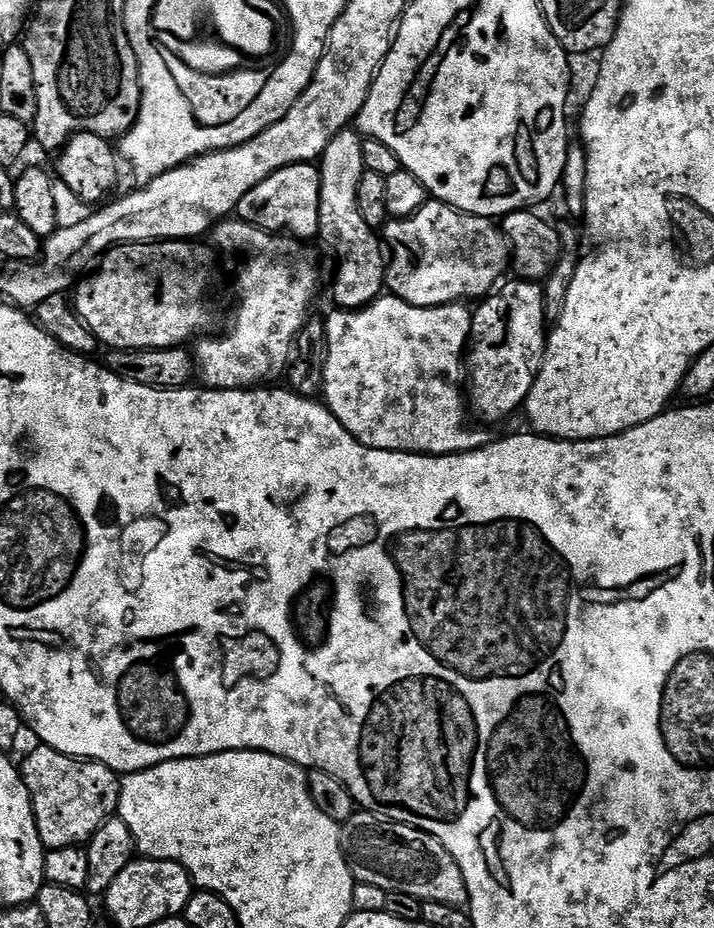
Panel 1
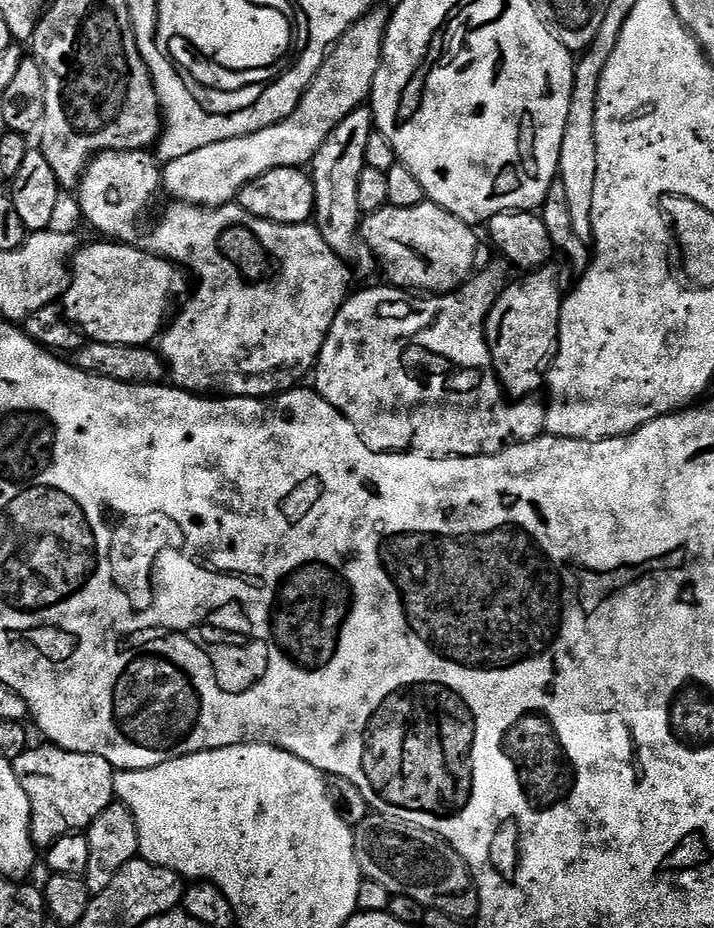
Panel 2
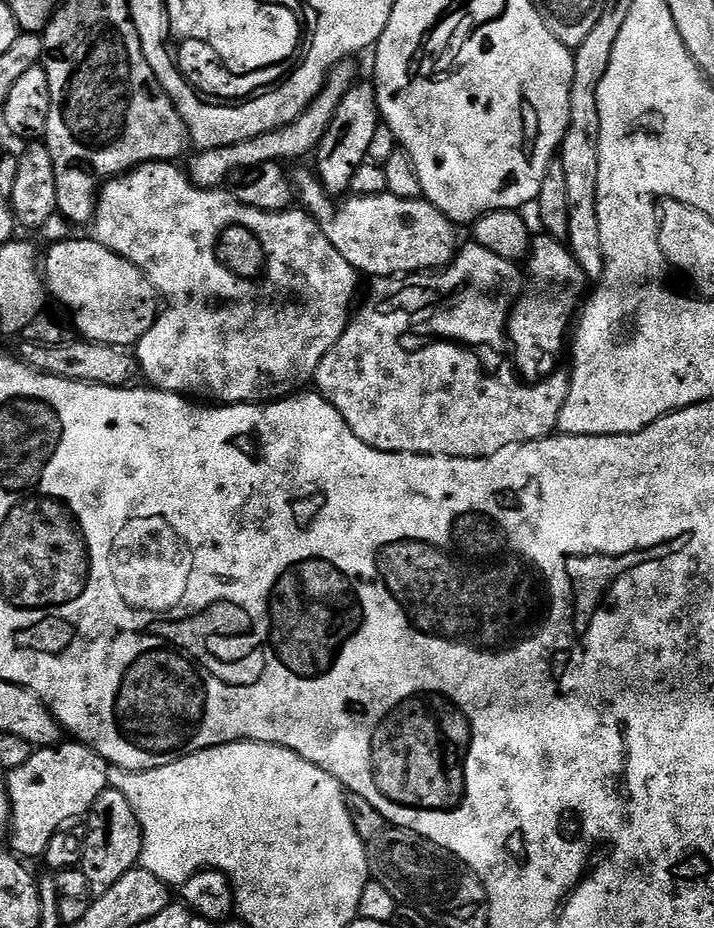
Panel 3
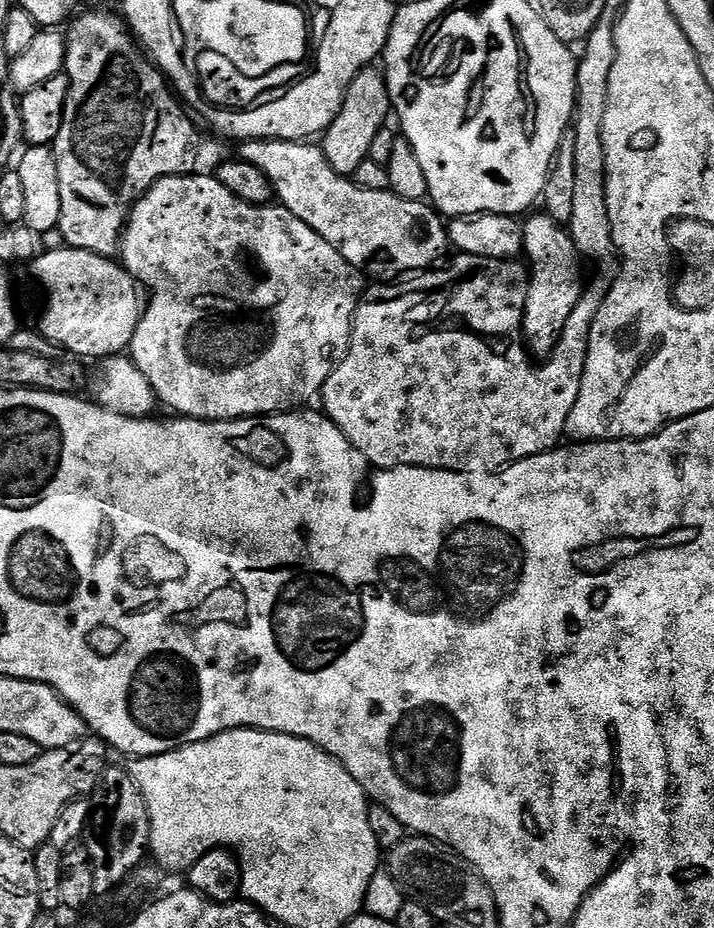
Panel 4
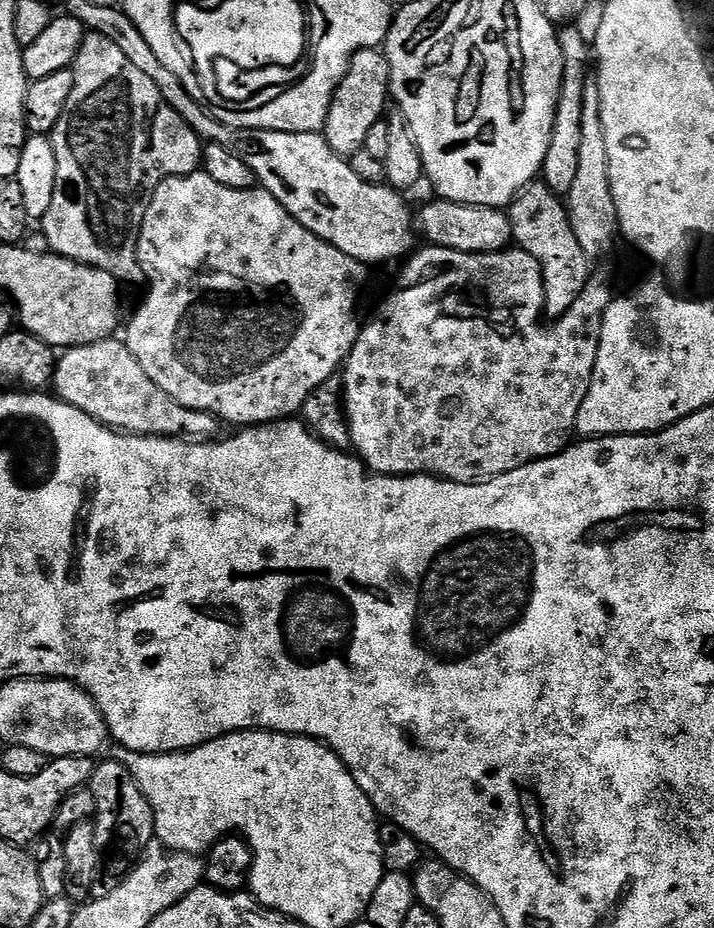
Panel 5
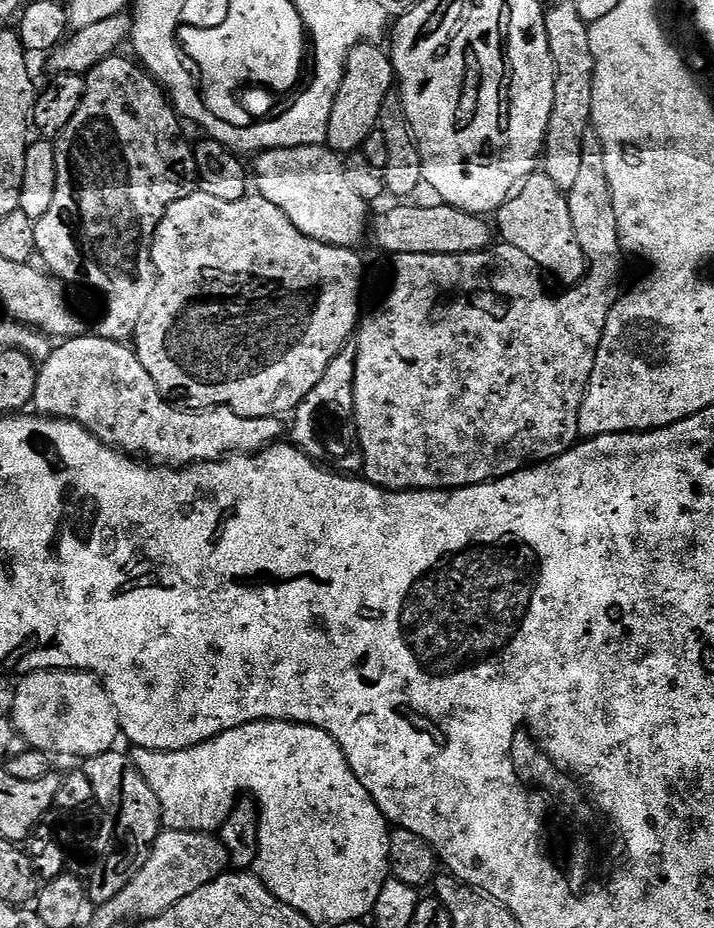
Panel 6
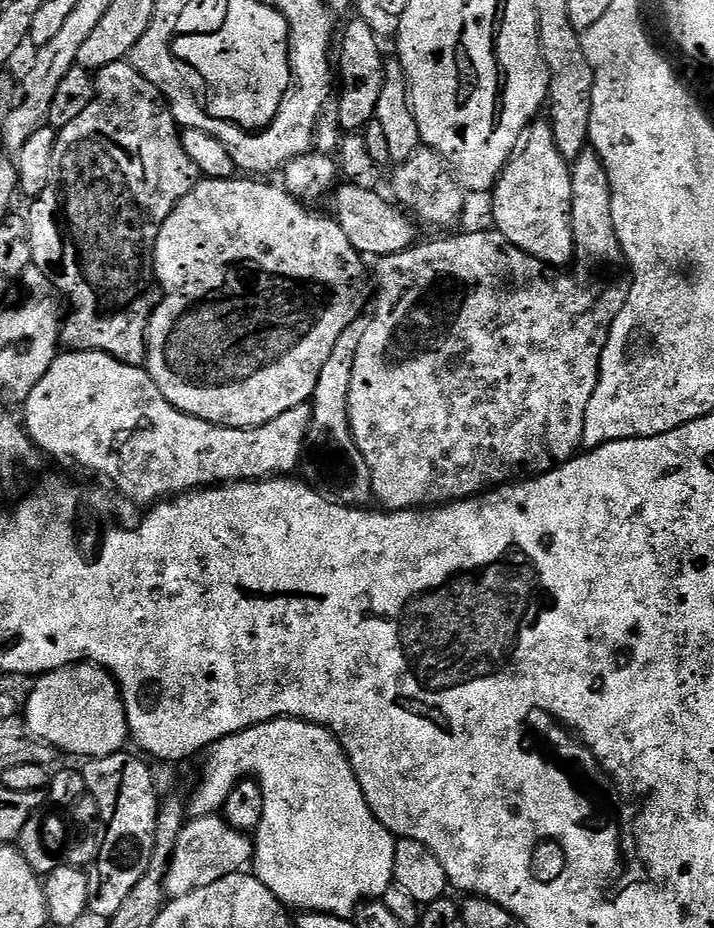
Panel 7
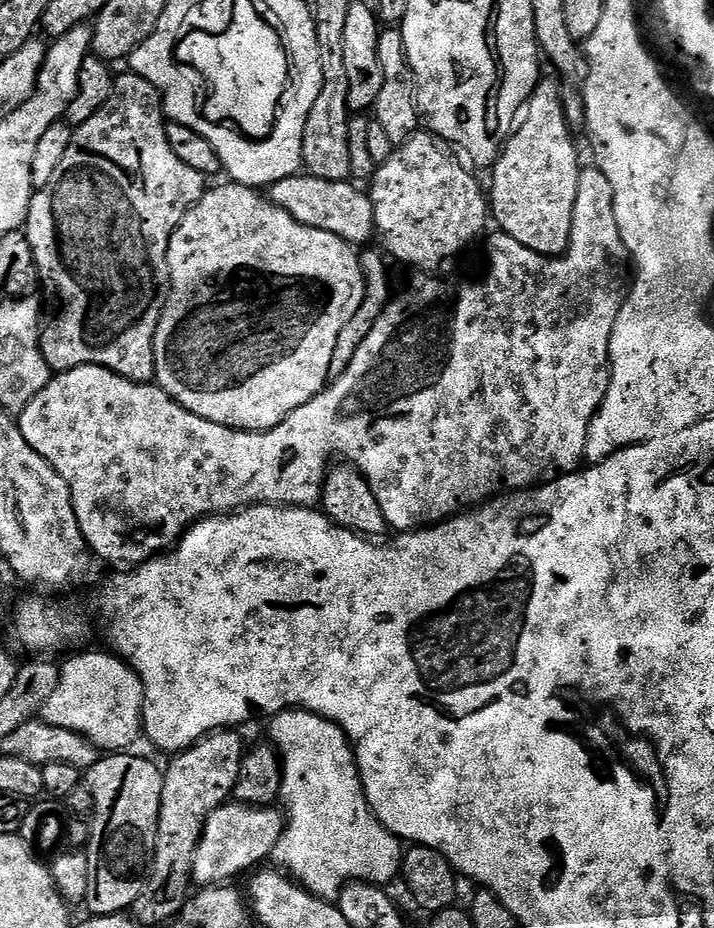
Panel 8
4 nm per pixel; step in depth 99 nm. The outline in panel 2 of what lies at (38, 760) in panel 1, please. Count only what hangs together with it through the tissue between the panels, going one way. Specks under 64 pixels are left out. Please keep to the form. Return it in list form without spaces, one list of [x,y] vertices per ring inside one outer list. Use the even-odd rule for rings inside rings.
[[[45,743],[44,748],[29,747],[18,759],[12,761],[12,769],[26,792],[26,798],[30,798],[30,810],[32,811],[32,840],[37,849],[46,850],[58,838],[83,833],[116,800],[114,790],[114,778],[116,772],[106,762],[106,758],[94,754],[78,754],[65,748],[57,748],[56,745]]]

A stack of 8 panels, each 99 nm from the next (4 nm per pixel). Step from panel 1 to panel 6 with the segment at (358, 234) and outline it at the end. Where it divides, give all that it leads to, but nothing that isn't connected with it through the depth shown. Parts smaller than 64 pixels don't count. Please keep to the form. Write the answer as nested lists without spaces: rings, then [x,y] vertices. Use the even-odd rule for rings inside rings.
[[[361,42],[355,44],[348,51],[348,61],[344,63],[344,77],[340,83],[340,88],[332,100],[332,109],[330,110],[330,122],[328,123],[328,134],[326,137],[327,147],[331,148],[337,154],[352,152],[363,149],[366,138],[371,132],[377,131],[380,122],[380,107],[386,99],[389,92],[394,88],[394,69],[387,51],[379,48],[376,42]]]

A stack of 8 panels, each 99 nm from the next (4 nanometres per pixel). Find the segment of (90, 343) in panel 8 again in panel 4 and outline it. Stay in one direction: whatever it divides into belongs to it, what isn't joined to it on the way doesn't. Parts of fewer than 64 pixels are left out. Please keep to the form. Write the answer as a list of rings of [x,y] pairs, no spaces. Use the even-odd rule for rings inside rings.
[[[81,11],[67,25],[64,37],[63,75],[68,77],[68,93],[66,94],[66,104],[62,114],[61,126],[54,141],[54,151],[56,161],[58,162],[58,187],[62,189],[62,216],[58,231],[61,241],[67,247],[77,248],[78,250],[90,250],[99,256],[112,258],[117,255],[120,237],[124,234],[124,226],[128,223],[128,213],[132,205],[152,185],[157,184],[163,176],[186,176],[197,171],[196,159],[200,156],[200,135],[202,135],[202,132],[201,129],[192,125],[185,105],[174,95],[173,89],[170,87],[164,73],[138,47],[137,41],[126,27],[125,21],[117,13],[116,17],[112,12],[83,12]]]

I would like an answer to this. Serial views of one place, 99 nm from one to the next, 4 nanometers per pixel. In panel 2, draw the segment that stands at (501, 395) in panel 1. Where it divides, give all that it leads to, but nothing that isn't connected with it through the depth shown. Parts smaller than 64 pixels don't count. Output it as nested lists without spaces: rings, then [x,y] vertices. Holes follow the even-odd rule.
[[[549,262],[543,268],[521,275],[524,276],[521,280],[516,280],[513,284],[511,281],[498,298],[498,302],[494,302],[488,315],[486,334],[488,335],[488,345],[492,351],[492,361],[496,367],[496,377],[500,379],[500,387],[509,397],[535,397],[536,391],[539,388],[541,391],[545,387],[546,373],[556,359],[556,348],[560,345],[560,311],[564,305],[566,289],[573,279],[571,267],[563,268],[562,265],[556,263]]]

